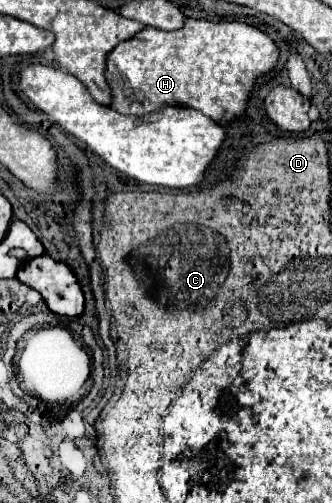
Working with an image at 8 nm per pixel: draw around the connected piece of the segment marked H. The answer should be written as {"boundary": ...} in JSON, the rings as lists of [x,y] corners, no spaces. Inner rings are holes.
{"boundary":[[[186,19],[184,27],[180,31],[174,31],[174,33],[164,33],[162,29],[144,29],[140,31],[134,39],[130,41],[124,41],[120,43],[108,57],[108,65],[106,65],[106,79],[112,87],[112,109],[118,111],[118,113],[132,113],[132,115],[148,115],[152,111],[158,111],[160,107],[192,107],[200,113],[204,113],[206,117],[210,117],[212,121],[216,123],[232,123],[232,121],[242,121],[246,119],[246,107],[248,107],[248,99],[250,99],[250,93],[254,89],[254,85],[258,83],[258,79],[262,75],[268,75],[274,67],[276,67],[276,61],[278,61],[278,47],[276,43],[266,35],[262,33],[260,29],[252,27],[252,25],[244,25],[244,23],[238,23],[238,21],[220,21],[220,23],[212,23],[212,21],[204,21],[204,19]]]}

